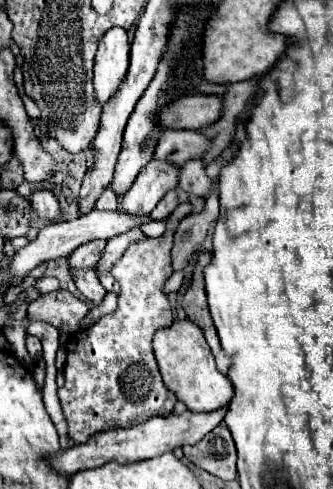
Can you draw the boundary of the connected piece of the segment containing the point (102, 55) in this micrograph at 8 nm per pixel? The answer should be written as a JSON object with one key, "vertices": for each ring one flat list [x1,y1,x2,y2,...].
{"vertices":[[113,26,103,34,103,40,99,40,99,48,95,54,95,92,97,100,105,104,115,88,121,84,123,76,127,74,129,64,129,40,127,30]]}

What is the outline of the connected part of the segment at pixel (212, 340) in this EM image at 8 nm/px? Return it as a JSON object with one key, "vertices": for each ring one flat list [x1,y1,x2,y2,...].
{"vertices":[[199,252,197,256,197,264,193,268,193,276,191,276,191,284,187,286,187,292,183,296,183,310,187,312,187,318,193,320,205,334,211,352,215,356,217,368,227,374,231,368,231,358,225,354,225,350,221,348,217,330,213,326,209,308,207,308,207,294,205,294,205,282,203,282,203,266,209,262,211,254,209,252]]}

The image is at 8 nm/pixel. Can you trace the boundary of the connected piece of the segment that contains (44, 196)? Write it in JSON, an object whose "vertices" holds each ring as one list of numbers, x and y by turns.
{"vertices":[[37,190,37,192,33,192,29,196,29,200,31,200,33,210,37,212,37,216,47,218,47,220,59,216,59,202,55,200,53,192,49,192,49,190]]}

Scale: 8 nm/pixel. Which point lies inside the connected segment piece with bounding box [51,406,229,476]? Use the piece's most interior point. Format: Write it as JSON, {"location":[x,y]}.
{"location":[161,434]}

